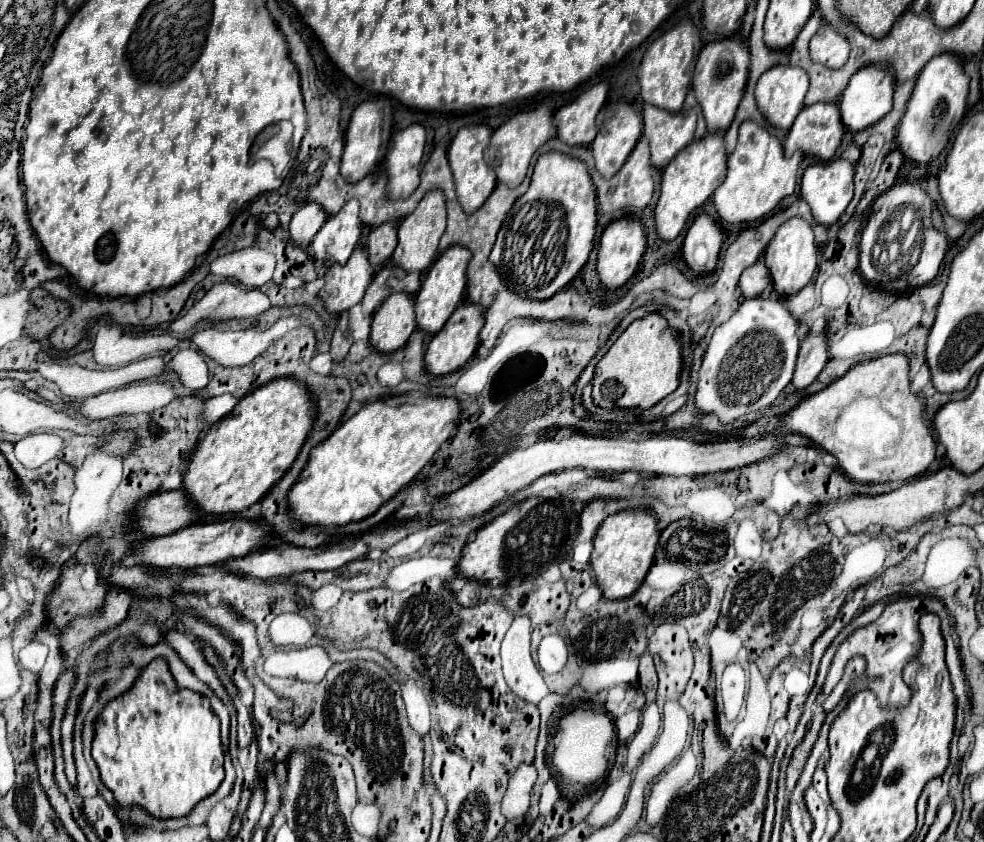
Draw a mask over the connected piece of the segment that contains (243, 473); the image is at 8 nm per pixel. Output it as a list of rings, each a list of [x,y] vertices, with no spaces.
[[[273,380],[249,392],[195,446],[183,474],[187,496],[203,512],[215,516],[247,510],[291,468],[309,428],[313,428],[313,414],[309,390],[295,380]]]

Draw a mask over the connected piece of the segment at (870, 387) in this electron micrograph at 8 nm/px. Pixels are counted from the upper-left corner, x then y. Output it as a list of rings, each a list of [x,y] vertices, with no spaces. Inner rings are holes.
[[[887,354],[875,360],[861,362],[853,366],[843,378],[829,384],[829,388],[807,396],[799,406],[783,416],[783,422],[773,434],[803,434],[815,444],[825,448],[839,460],[845,474],[863,484],[873,482],[893,482],[909,480],[923,474],[927,466],[935,460],[935,438],[931,434],[929,422],[923,418],[923,396],[909,390],[909,360],[905,354]]]

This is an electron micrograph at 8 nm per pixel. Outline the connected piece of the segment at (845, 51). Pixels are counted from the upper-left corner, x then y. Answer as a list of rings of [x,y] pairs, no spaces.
[[[823,24],[811,38],[809,52],[813,62],[827,68],[841,68],[849,58],[849,42],[829,24]]]

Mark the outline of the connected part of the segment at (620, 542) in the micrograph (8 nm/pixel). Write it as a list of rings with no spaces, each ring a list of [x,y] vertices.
[[[623,510],[609,516],[593,538],[593,552],[591,552],[591,566],[597,578],[597,586],[607,600],[621,600],[629,598],[645,580],[653,556],[655,546],[659,540],[657,518],[651,516],[647,510]]]

